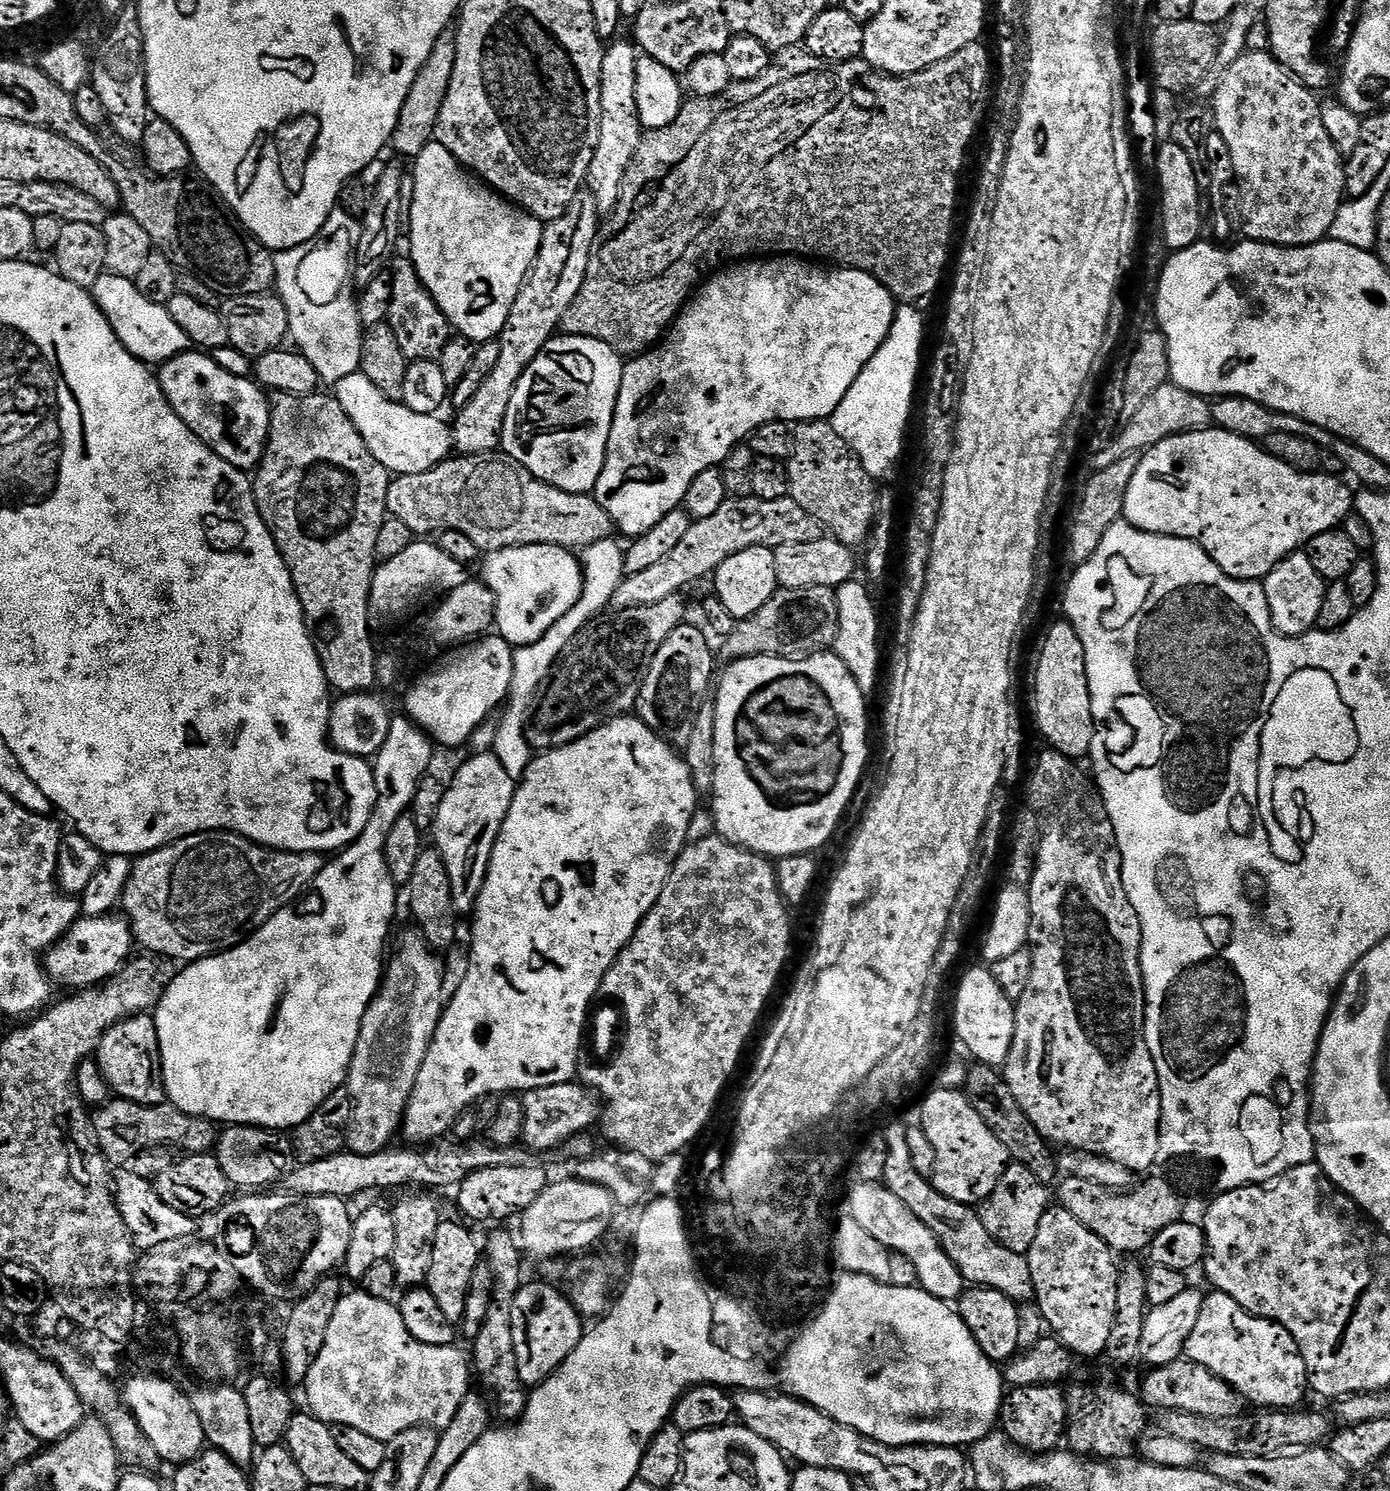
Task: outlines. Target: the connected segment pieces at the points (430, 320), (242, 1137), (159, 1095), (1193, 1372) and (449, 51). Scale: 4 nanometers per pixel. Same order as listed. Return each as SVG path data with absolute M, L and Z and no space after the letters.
M404 258L404 260L398 261L393 266L392 272L390 276L392 294L386 322L398 337L398 346L402 346L402 354L410 362L413 360L439 361L442 350L450 339L448 320L434 302L430 290L426 290L422 278L418 278L411 259Z
M233 1124L219 1133L214 1155L228 1176L229 1185L240 1190L268 1190L271 1184L279 1185L298 1166L296 1145L291 1135L274 1128L255 1128L249 1124Z
M151 1015L131 1016L115 1024L100 1040L98 1063L108 1082L109 1089L121 1100L133 1100L139 1104L163 1104L166 1100L164 1077L160 1071L160 1043L156 1021Z
M1187 1358L1158 1364L1147 1369L1138 1396L1149 1409L1189 1412L1206 1418L1230 1418L1245 1411L1246 1401L1221 1376L1215 1376L1206 1366Z
M449 30L443 32L434 42L434 50L430 50L430 58L418 70L418 78L414 78L414 86L410 86L410 94L406 94L406 102L402 102L402 114L398 114L398 126L390 141L391 151L400 156L415 158L422 154L427 144L433 143L438 126L438 114L442 114L442 102L446 102L446 90L450 90L450 78L454 74L454 58L456 57L456 33Z

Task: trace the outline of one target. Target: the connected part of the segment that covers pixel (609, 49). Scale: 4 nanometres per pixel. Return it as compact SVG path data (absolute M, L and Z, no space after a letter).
M616 38L604 49L602 58L602 118L598 126L598 146L590 162L586 191L594 198L602 214L611 214L616 209L618 194L622 190L622 178L638 150L642 135L638 114L638 48L631 39Z

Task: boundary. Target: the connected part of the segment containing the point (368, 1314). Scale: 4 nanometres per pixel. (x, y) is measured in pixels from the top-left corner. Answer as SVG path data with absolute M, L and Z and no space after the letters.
M363 1290L349 1291L338 1302L334 1318L330 1318L326 1342L314 1366L310 1366L310 1374L304 1379L302 1391L308 1395L311 1415L318 1417L323 1424L355 1426L385 1442L398 1438L402 1430L423 1424L442 1430L454 1422L458 1406L462 1406L470 1391L470 1360L458 1349L451 1344L426 1346L426 1342L418 1342L418 1338L406 1330L406 1322L402 1322L402 1314L395 1303L374 1298Z

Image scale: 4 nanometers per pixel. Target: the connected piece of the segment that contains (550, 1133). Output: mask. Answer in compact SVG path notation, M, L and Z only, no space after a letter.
M569 1082L554 1086L542 1086L523 1093L523 1147L533 1153L546 1152L550 1148L559 1149L571 1136L589 1131L599 1121L602 1115L601 1101L591 1087L581 1084L580 1082Z

